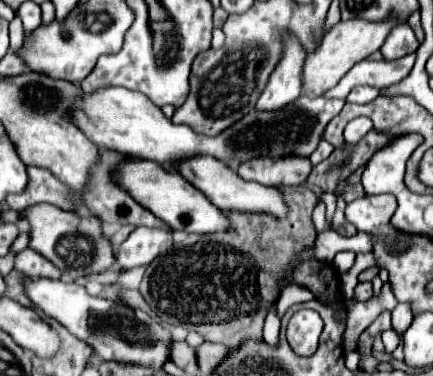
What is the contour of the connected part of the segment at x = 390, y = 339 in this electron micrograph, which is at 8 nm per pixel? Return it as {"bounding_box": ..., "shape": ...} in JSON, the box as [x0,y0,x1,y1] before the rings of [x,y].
{"bounding_box":[382,328,400,354],"shape":[[[391,328],[382,332],[382,342],[384,342],[385,351],[392,354],[396,350],[396,346],[400,344],[400,336]]]}

